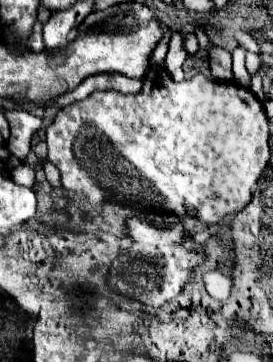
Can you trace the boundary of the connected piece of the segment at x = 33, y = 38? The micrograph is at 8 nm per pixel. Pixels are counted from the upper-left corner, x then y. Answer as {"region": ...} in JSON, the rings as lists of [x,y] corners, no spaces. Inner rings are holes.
{"region":[[[35,23],[35,27],[33,27],[33,33],[29,35],[29,49],[33,49],[33,51],[43,51],[45,47],[43,47],[43,36],[42,36],[43,24]]]}

